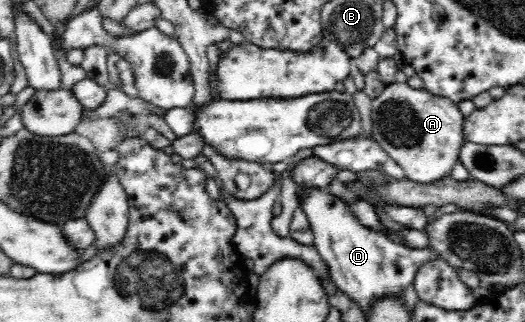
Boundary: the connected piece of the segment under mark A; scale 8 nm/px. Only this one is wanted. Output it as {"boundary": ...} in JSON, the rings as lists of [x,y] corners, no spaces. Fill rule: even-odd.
{"boundary":[[[408,83],[385,86],[380,97],[372,99],[372,135],[405,171],[406,178],[420,183],[432,183],[450,176],[452,167],[458,163],[465,141],[465,115],[458,104],[446,97],[430,94],[426,89],[412,89]]]}

